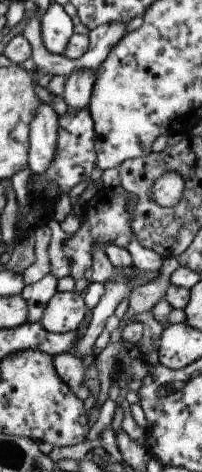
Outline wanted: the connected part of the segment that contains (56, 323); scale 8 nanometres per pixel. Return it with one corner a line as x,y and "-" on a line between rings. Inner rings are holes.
56,292
46,304
39,324
52,333
75,330
85,318
86,307
80,293

